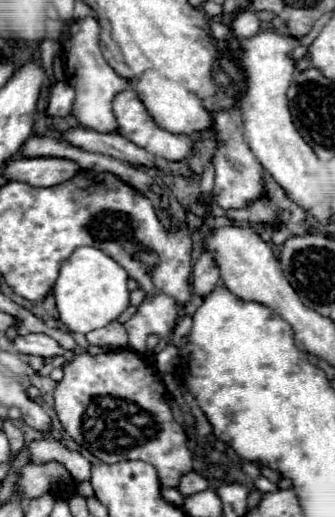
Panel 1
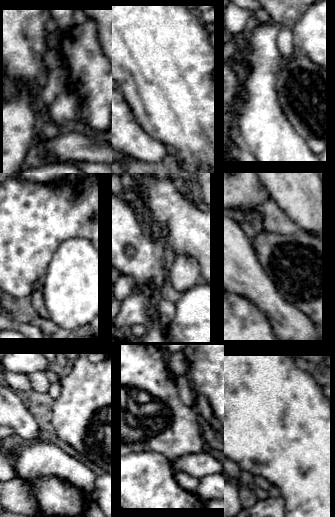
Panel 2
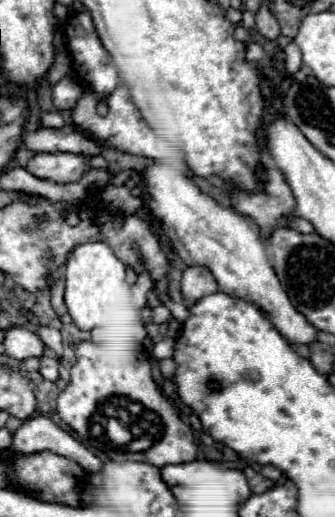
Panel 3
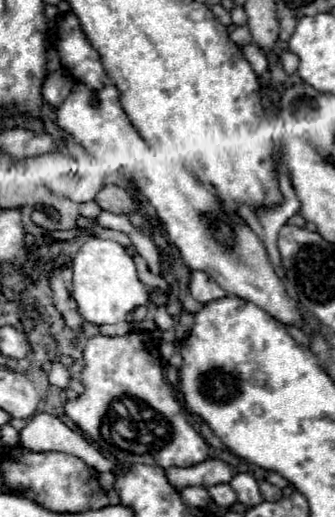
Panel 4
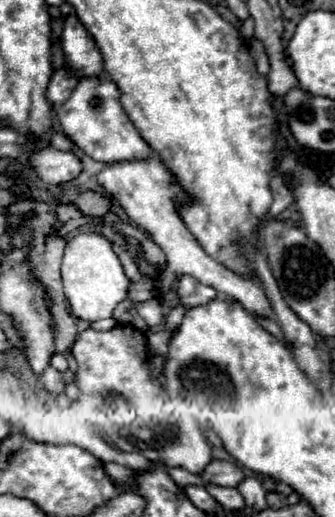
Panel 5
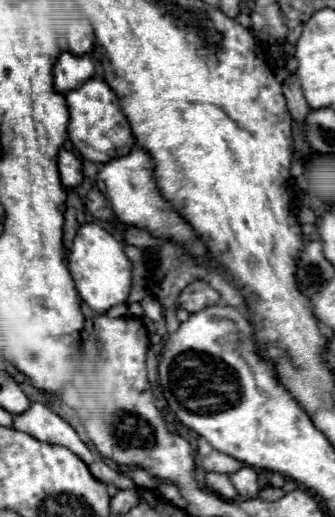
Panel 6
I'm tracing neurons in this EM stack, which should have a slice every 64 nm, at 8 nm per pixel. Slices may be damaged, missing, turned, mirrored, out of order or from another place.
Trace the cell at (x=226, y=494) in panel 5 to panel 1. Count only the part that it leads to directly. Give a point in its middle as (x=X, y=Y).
(x=204, y=506)

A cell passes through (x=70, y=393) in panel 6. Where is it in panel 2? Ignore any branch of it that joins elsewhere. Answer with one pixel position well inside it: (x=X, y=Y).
(x=39, y=381)

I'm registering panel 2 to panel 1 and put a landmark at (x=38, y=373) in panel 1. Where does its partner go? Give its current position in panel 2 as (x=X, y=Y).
(x=35, y=388)

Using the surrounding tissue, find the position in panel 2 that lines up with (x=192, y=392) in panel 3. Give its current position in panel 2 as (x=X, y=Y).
(x=201, y=382)

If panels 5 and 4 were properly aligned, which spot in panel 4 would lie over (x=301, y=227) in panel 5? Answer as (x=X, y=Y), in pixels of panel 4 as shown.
(x=317, y=229)

